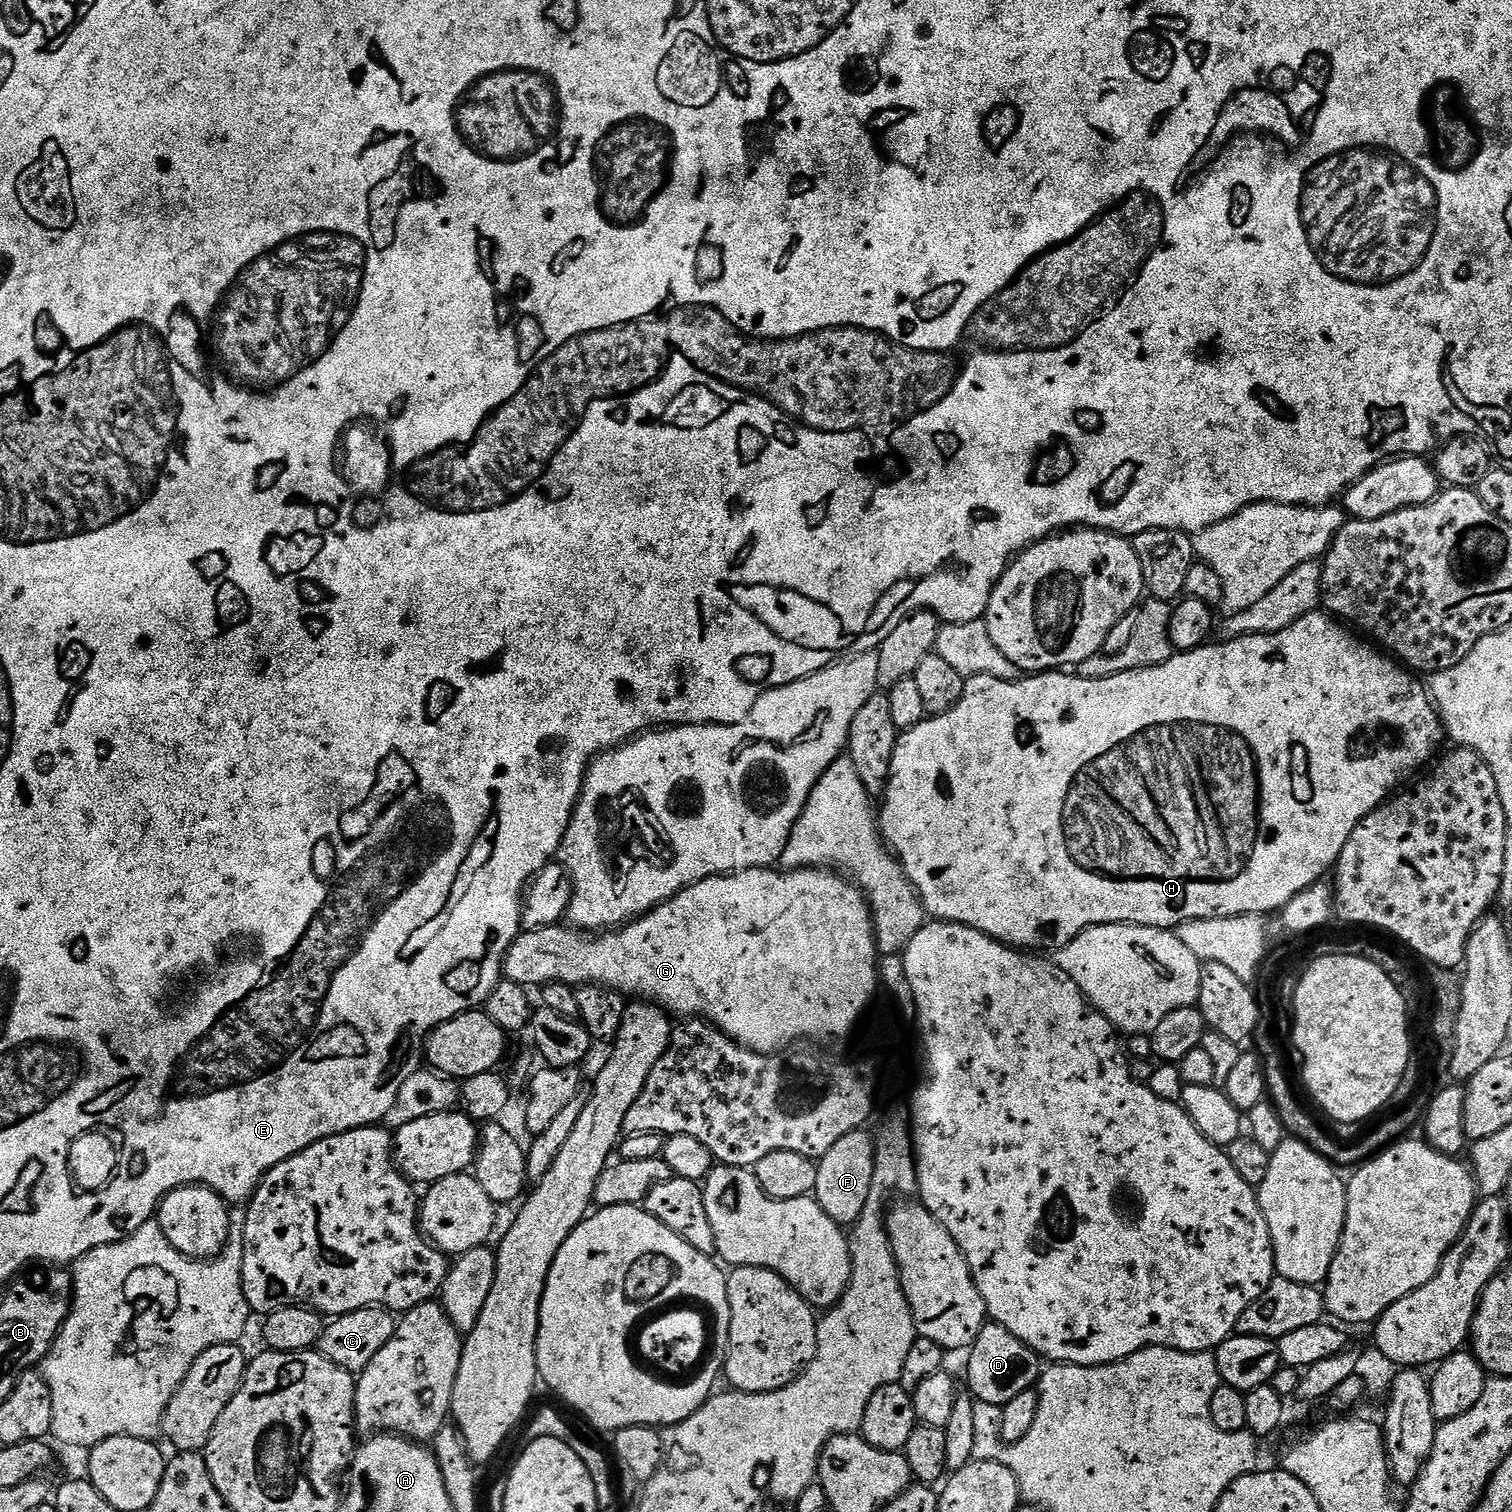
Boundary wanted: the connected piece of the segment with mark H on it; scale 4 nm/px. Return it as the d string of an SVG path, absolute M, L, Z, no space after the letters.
M1323 610L1306 614L1298 618L1294 626L1286 626L1286 630L1269 636L1239 636L1233 640L1225 639L1223 643L1209 642L1203 648L1195 648L1189 652L1176 652L1169 660L1162 662L1162 666L1130 670L1126 674L1114 674L1114 678L1101 680L1087 680L1075 674L1065 674L1060 670L1028 674L1019 680L999 680L993 676L969 676L964 681L962 698L953 708L946 710L940 716L928 716L918 726L901 731L896 738L894 758L890 762L890 778L884 788L882 797L884 805L881 808L879 805L878 808L878 827L885 844L888 845L889 852L900 861L904 873L908 875L910 882L920 895L925 913L940 922L961 924L970 926L974 930L982 930L982 934L992 936L1017 950L1044 950L1040 948L1059 950L1067 946L1075 936L1085 932L1087 928L1093 928L1095 924L1140 924L1144 928L1172 930L1182 922L1198 918L1230 918L1249 914L1269 914L1268 912L1276 914L1283 910L1299 892L1306 890L1312 884L1323 881L1327 877L1324 875L1327 872L1329 875L1330 870L1335 869L1336 859L1342 854L1358 822L1362 822L1376 808L1385 803L1401 787L1399 784L1407 776L1415 777L1417 775L1415 772L1437 755L1436 747L1440 744L1440 736L1442 740L1445 735L1444 726L1440 722L1440 713L1436 711L1427 687L1423 683L1419 684L1416 681L1419 679L1409 669L1401 666L1395 659L1389 658L1383 651L1377 650L1367 639L1361 638L1355 631L1349 630L1341 621L1329 616Z

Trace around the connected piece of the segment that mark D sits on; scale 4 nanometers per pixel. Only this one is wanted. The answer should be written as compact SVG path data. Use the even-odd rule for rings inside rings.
M985 1323L978 1338L967 1349L968 1388L967 1391L981 1404L1003 1406L1026 1390L1036 1388L1042 1371L1041 1357L1026 1342L1014 1338L1010 1330L1001 1324Z

